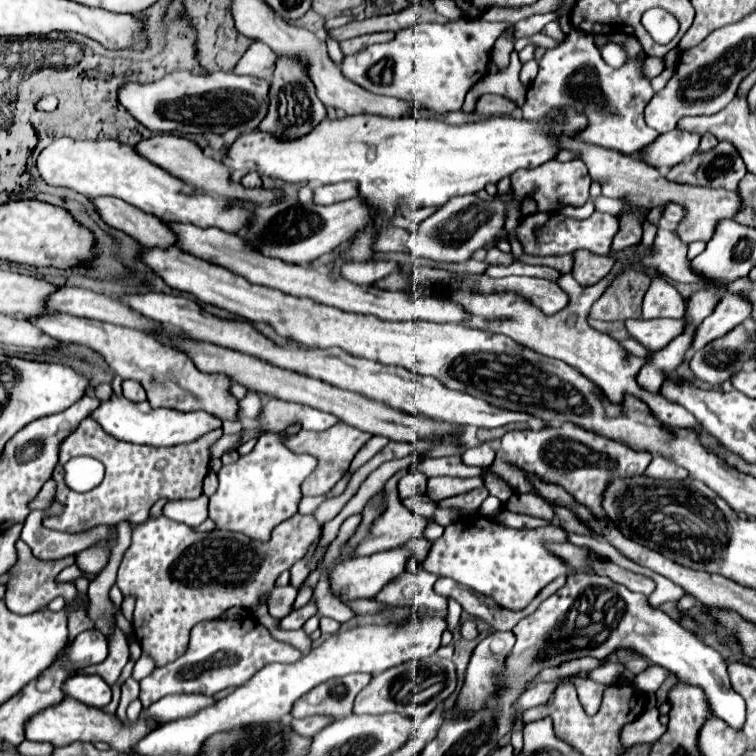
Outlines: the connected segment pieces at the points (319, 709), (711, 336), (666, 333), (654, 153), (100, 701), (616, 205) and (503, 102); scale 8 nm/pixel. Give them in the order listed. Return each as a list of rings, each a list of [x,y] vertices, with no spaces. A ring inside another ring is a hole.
[[[363,672],[331,678],[319,684],[317,688],[313,688],[311,692],[307,692],[305,696],[301,696],[293,704],[291,716],[293,718],[305,718],[313,714],[327,714],[333,718],[347,716],[351,714],[355,696],[369,684],[369,680],[371,676]]]
[[[723,296],[721,302],[715,306],[713,314],[709,314],[695,330],[691,348],[693,352],[701,350],[709,342],[729,334],[735,326],[749,318],[749,304],[741,300],[741,296]]]
[[[639,318],[639,320],[627,320],[625,324],[627,324],[629,334],[653,352],[665,348],[673,338],[683,334],[687,328],[685,318],[679,318],[679,320],[673,320],[673,318],[643,320]]]
[[[671,130],[665,132],[657,138],[657,144],[649,146],[649,152],[645,152],[645,162],[649,162],[655,168],[661,166],[675,166],[699,148],[701,136],[697,132],[687,132],[687,130]]]
[[[91,674],[73,676],[69,682],[65,682],[63,690],[75,700],[89,706],[103,708],[111,702],[111,686],[105,680],[101,680],[101,676],[91,676]]]
[[[601,195],[595,200],[595,209],[599,212],[617,216],[624,211],[624,206],[620,200],[607,198]]]
[[[487,94],[477,102],[477,112],[487,114],[487,116],[495,116],[495,114],[511,114],[513,110],[517,110],[517,104],[505,96],[495,96],[495,94]]]

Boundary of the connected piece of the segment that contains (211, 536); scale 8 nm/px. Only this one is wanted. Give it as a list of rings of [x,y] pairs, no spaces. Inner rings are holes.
[[[299,512],[287,518],[285,522],[281,522],[279,526],[275,526],[271,540],[265,544],[235,532],[235,546],[233,546],[233,532],[223,532],[223,530],[193,532],[187,524],[169,520],[165,516],[139,524],[133,530],[131,546],[127,548],[123,562],[119,566],[117,586],[125,596],[133,594],[137,598],[135,612],[133,612],[133,628],[135,628],[135,638],[141,644],[141,650],[149,658],[153,658],[155,668],[161,668],[177,660],[181,654],[185,654],[189,646],[189,632],[195,624],[203,620],[215,620],[221,614],[225,614],[229,608],[255,608],[255,620],[263,624],[275,640],[293,644],[297,650],[301,650],[301,654],[309,652],[313,644],[311,638],[303,630],[279,630],[279,620],[269,616],[267,606],[259,604],[259,596],[269,594],[277,576],[289,570],[295,562],[303,560],[319,536],[321,536],[319,522],[313,516],[303,516]]]

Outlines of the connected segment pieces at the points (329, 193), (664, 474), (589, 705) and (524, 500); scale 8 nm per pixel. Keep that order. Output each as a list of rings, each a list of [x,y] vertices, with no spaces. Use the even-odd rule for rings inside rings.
[[[337,182],[337,184],[329,184],[329,186],[317,186],[315,188],[315,202],[327,206],[327,204],[355,198],[357,194],[359,194],[359,190],[357,190],[355,182]]]
[[[655,456],[653,462],[649,464],[649,468],[645,470],[645,476],[663,478],[663,480],[685,480],[689,474],[685,468],[677,466],[673,460],[663,458],[663,456]]]
[[[575,678],[575,688],[577,688],[579,702],[583,704],[585,712],[587,714],[597,714],[597,710],[601,706],[605,684],[597,684],[597,682],[587,680],[587,678]]]
[[[513,494],[507,504],[505,510],[515,512],[515,514],[527,514],[527,516],[537,516],[543,520],[553,520],[553,508],[549,508],[549,504],[545,504],[545,500],[541,500],[535,494]]]

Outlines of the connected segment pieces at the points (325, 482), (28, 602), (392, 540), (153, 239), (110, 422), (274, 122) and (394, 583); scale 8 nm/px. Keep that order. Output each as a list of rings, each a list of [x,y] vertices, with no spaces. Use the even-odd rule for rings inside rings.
[[[339,422],[337,426],[325,430],[325,432],[309,432],[309,430],[299,430],[297,434],[289,436],[283,434],[283,444],[295,452],[295,454],[311,454],[317,458],[317,468],[303,480],[301,484],[301,494],[303,496],[321,496],[325,492],[329,492],[349,470],[349,464],[353,460],[353,456],[359,452],[359,448],[369,440],[367,432],[361,432],[357,428],[351,428],[343,422]]]
[[[17,540],[17,552],[19,552],[19,562],[17,566],[13,568],[11,574],[11,580],[9,580],[9,590],[7,590],[7,596],[5,596],[5,604],[7,608],[13,612],[13,614],[31,614],[31,612],[37,612],[41,608],[45,608],[55,596],[65,596],[67,604],[77,600],[77,588],[73,582],[57,582],[57,574],[65,568],[65,566],[71,566],[75,564],[75,556],[67,556],[67,558],[61,558],[61,560],[39,560],[33,556],[31,548]]]
[[[409,468],[401,470],[386,482],[384,489],[387,493],[387,510],[379,516],[379,520],[373,522],[369,534],[359,542],[355,556],[369,556],[379,550],[391,550],[423,534],[427,520],[409,514],[397,496],[397,481],[408,471]]]
[[[97,198],[95,206],[99,208],[101,218],[135,238],[141,246],[149,248],[171,248],[177,246],[177,234],[171,230],[171,226],[163,220],[159,220],[153,214],[145,214],[139,208],[133,208],[121,200],[113,198]]]
[[[111,396],[111,400],[101,402],[99,408],[91,414],[97,422],[103,424],[105,432],[111,436],[123,440],[123,442],[133,442],[133,444],[151,444],[151,446],[177,446],[177,444],[187,444],[193,442],[207,432],[219,428],[219,420],[209,416],[207,412],[177,412],[169,408],[151,408],[149,402],[133,404],[125,400],[123,396]]]
[[[277,58],[269,100],[269,112],[261,120],[259,130],[279,140],[297,140],[301,136],[307,136],[317,124],[325,120],[325,106],[321,104],[321,100],[317,100],[313,82],[309,80],[309,76],[305,76],[305,72],[301,72],[301,64],[293,64],[293,60]]]
[[[401,572],[385,584],[385,588],[373,598],[375,602],[389,608],[411,606],[416,611],[441,611],[447,609],[447,599],[433,590],[438,576],[431,572]]]

